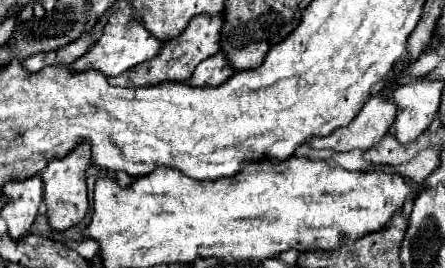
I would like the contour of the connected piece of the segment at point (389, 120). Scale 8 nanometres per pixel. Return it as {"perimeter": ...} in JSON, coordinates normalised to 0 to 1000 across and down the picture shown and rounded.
{"perimeter":[[[834,358],[802,440],[789,463],[757,478],[748,500],[717,515],[717,552],[739,552],[753,567],[789,567],[789,560],[829,560],[843,545],[883,463],[892,396],[879,373],[861,373],[856,358]]]}

